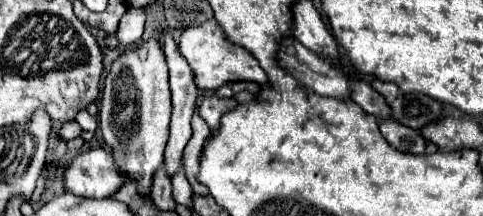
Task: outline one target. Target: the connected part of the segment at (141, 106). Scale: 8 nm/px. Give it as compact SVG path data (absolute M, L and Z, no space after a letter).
M156 37L142 43L142 49L132 57L118 57L112 63L112 71L104 79L102 107L100 107L100 131L104 143L114 149L118 169L138 181L142 191L150 193L150 183L156 167L164 159L164 147L168 141L170 123L170 89L168 89L168 65L162 45Z

